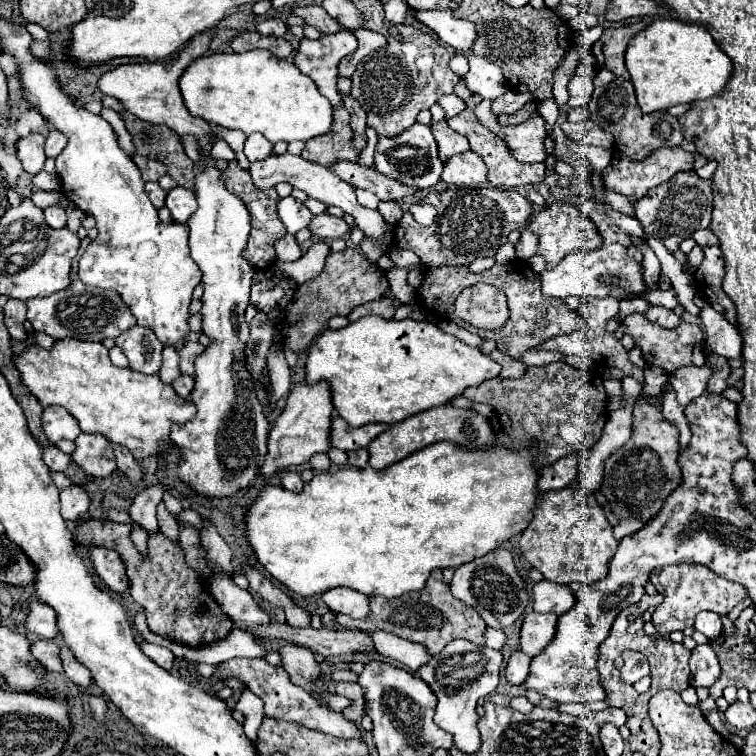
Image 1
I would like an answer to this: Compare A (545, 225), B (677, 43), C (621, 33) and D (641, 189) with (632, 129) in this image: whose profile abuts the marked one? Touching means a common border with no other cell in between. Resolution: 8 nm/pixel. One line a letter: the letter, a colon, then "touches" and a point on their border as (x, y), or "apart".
A: apart
B: touches (637, 101)
C: touches (613, 73)
D: touches (648, 156)

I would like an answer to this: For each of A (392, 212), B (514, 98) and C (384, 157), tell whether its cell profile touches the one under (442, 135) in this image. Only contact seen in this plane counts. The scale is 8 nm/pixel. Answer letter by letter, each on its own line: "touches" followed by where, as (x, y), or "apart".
A: apart
B: apart
C: touches (436, 144)

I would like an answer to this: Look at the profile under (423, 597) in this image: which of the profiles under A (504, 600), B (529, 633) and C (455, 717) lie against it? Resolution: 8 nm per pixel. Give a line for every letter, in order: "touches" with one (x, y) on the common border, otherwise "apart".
A: touches (467, 605)
B: apart
C: touches (455, 639)

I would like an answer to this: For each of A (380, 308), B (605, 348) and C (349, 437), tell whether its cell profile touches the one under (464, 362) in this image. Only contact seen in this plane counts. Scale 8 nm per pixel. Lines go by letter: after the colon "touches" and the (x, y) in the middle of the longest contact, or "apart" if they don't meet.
A: touches (374, 315)
B: apart
C: touches (359, 425)

